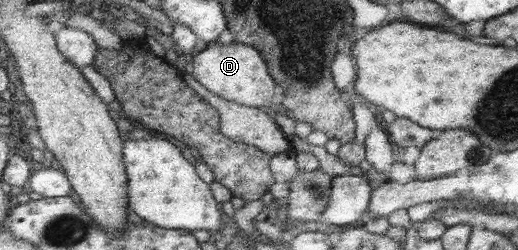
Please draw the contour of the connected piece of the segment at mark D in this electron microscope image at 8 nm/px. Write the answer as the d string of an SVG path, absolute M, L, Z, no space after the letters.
M213 43L193 57L193 76L211 93L237 104L244 104L253 108L268 110L271 106L271 98L277 94L277 83L269 72L267 60L261 58L261 52L253 46L233 43L222 46L220 43Z

